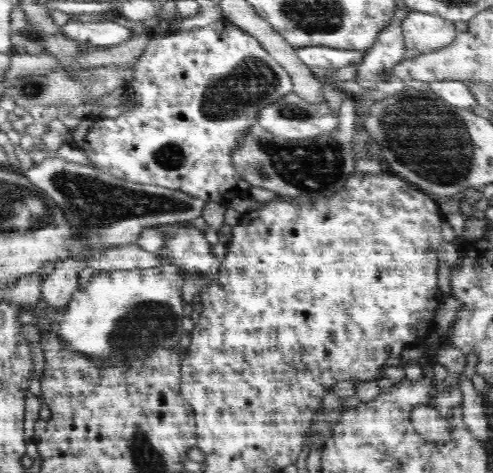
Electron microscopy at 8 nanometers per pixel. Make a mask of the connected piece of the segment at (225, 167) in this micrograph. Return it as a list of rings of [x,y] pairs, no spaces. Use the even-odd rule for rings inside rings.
[[[224,20],[218,21],[208,27],[202,27],[202,29],[192,29],[192,31],[182,30],[181,32],[169,35],[165,34],[162,30],[155,32],[155,37],[148,43],[144,53],[140,55],[140,59],[135,63],[135,68],[134,81],[126,87],[128,101],[129,103],[133,103],[133,108],[127,112],[123,112],[116,118],[92,116],[83,118],[79,125],[69,132],[68,144],[86,152],[88,158],[90,158],[90,162],[92,162],[90,166],[116,177],[133,182],[161,185],[168,189],[177,189],[184,193],[189,193],[194,197],[199,197],[206,202],[216,201],[226,204],[232,201],[232,199],[236,199],[236,197],[240,197],[240,199],[250,198],[250,194],[248,193],[250,185],[236,171],[235,166],[231,162],[231,154],[239,147],[240,139],[248,135],[248,131],[256,123],[260,111],[266,105],[278,101],[284,95],[288,95],[293,91],[293,82],[287,70],[274,60],[252,35]]]

